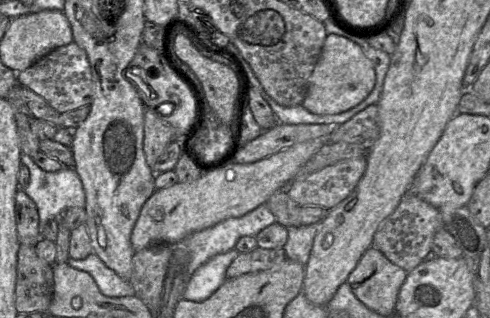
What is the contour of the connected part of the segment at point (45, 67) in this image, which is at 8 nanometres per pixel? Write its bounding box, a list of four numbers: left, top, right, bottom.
[17,42,94,113]

